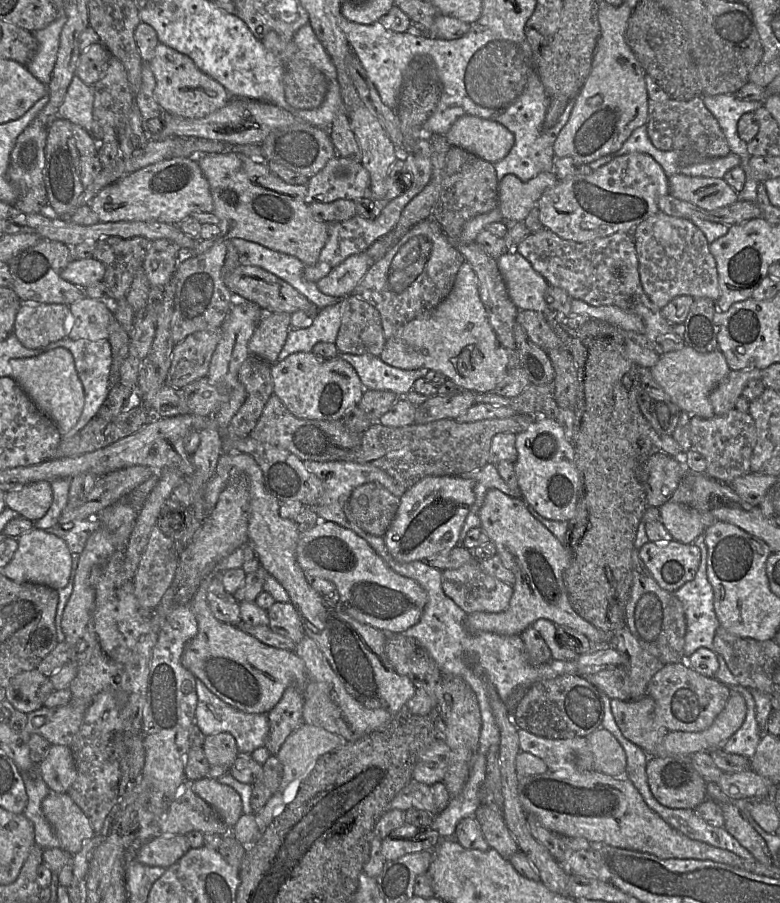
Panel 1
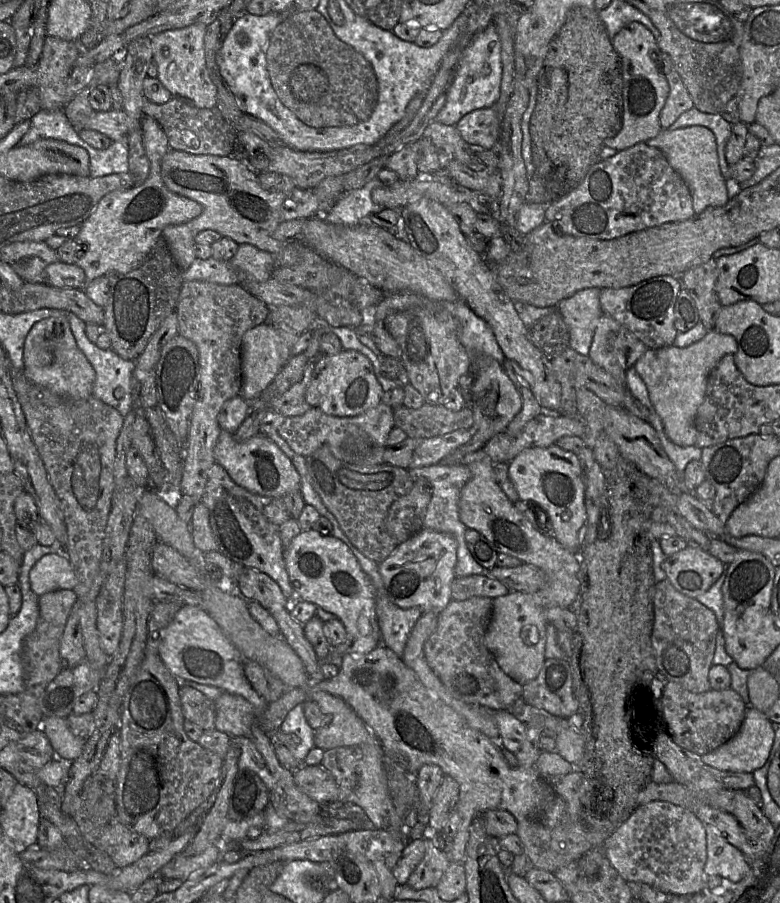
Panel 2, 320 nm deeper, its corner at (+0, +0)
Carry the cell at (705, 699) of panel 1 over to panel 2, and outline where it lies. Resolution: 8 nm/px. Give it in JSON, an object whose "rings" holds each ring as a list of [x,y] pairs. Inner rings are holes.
{"rings":[[[666,681],[660,697],[660,709],[667,729],[661,730],[667,732],[678,746],[702,756],[725,744],[739,731],[746,708],[747,705],[732,688],[693,693],[679,683]]]}

